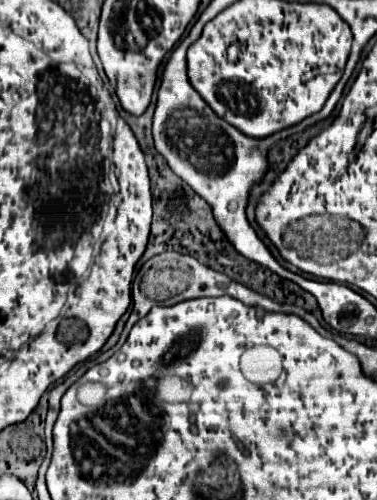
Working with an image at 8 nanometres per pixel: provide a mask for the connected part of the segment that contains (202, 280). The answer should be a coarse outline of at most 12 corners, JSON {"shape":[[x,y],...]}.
{"shape":[[163,252],[133,278],[133,308],[110,357],[153,306],[227,296],[275,312],[273,300]]}

